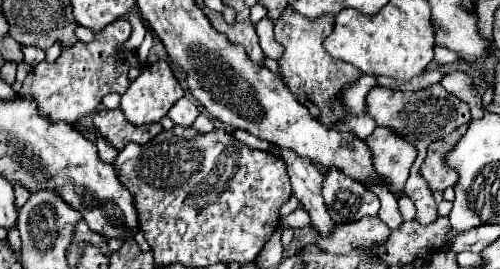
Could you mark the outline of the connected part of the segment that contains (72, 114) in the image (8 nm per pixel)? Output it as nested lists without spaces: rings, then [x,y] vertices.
[[[117,19],[115,23],[105,27],[105,31],[99,31],[95,35],[95,41],[77,43],[77,45],[73,45],[73,49],[63,51],[57,61],[53,61],[53,63],[45,63],[43,61],[35,69],[31,69],[31,73],[23,81],[23,87],[21,87],[19,95],[31,97],[37,103],[39,115],[49,119],[49,123],[65,121],[69,125],[75,125],[83,115],[93,113],[107,93],[113,93],[113,91],[125,93],[127,91],[127,87],[129,87],[127,71],[129,71],[131,65],[137,65],[137,51],[117,51],[117,43],[127,41],[129,35],[131,35],[131,23],[127,19]]]

